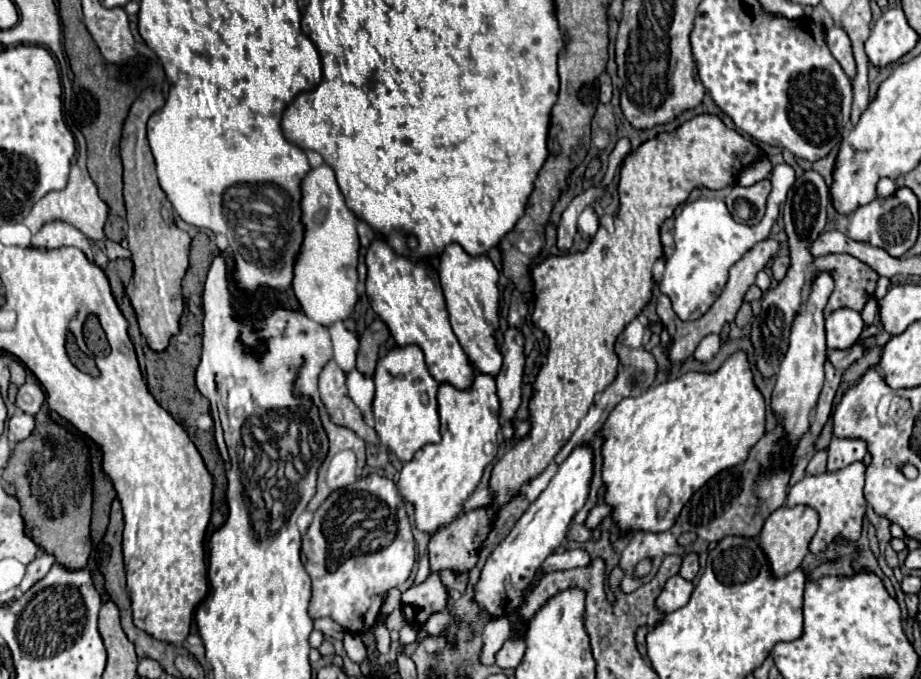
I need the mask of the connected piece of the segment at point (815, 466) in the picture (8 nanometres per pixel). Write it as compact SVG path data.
M818 451L814 453L814 457L810 459L808 467L806 467L806 473L808 475L820 475L826 471L826 451Z

